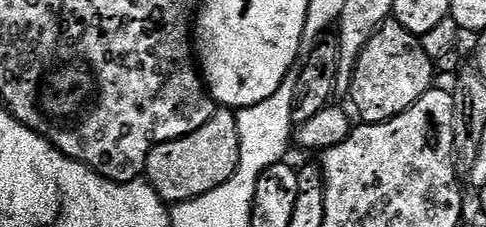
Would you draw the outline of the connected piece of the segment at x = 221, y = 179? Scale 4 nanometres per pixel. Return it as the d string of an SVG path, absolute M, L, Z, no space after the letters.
M220 107L201 126L201 130L193 130L193 134L185 134L176 140L161 142L147 156L145 169L146 183L163 199L163 203L174 206L181 202L189 202L193 198L201 198L201 194L209 194L209 190L217 190L233 174L239 165L239 131L237 118L232 109Z

